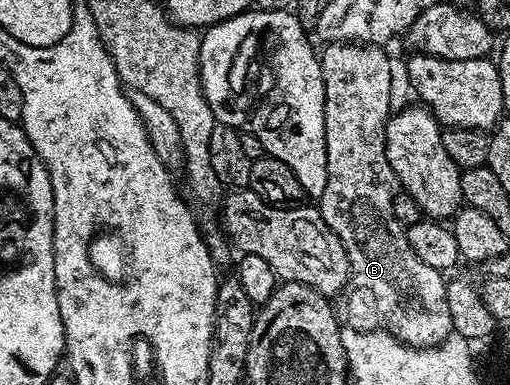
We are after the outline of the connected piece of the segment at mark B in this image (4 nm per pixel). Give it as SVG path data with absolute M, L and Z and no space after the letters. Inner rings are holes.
M356 42L332 43L321 48L320 62L322 64L322 76L324 77L324 93L326 94L324 117L326 118L328 185L324 185L324 193L320 200L320 210L322 212L322 220L326 222L328 229L332 229L332 233L336 233L336 237L340 237L350 262L350 281L344 292L344 300L346 299L345 326L351 327L353 331L389 331L391 335L395 335L400 342L408 347L437 347L438 344L444 342L452 334L454 329L452 317L448 317L447 280L444 278L443 272L432 269L432 265L424 265L424 261L420 261L420 257L416 257L416 253L412 253L412 249L408 245L406 227L404 223L401 223L394 216L394 194L399 194L400 188L396 173L392 169L392 165L388 165L388 157L386 156L386 120L392 114L390 106L390 94L392 93L391 56L389 54L385 55L382 51L385 50L381 46Z

